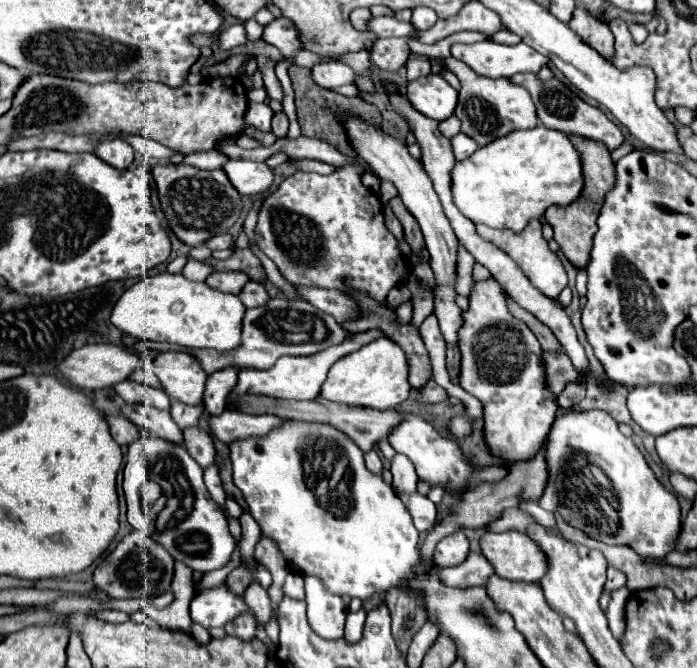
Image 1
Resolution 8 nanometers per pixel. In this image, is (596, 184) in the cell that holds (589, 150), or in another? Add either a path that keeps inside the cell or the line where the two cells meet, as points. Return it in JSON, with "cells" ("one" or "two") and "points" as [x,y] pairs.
{"cells":"one","points":[[595,167]]}

